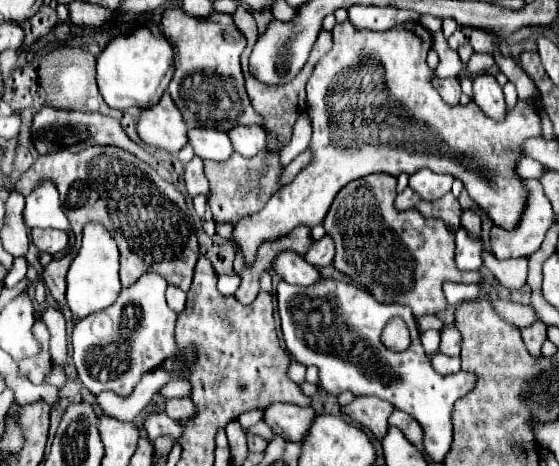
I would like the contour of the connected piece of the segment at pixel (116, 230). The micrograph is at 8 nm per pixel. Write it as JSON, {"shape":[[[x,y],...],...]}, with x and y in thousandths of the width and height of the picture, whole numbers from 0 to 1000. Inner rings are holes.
{"shape":[[[163,315],[145,328],[102,324],[70,337],[63,354],[34,384],[30,410],[41,418],[55,414],[70,384],[95,384],[102,393],[113,453],[134,500],[131,530],[123,530],[113,552],[84,564],[77,586],[81,612],[106,659],[116,655],[116,590],[141,534],[145,496],[156,474],[181,474],[209,513],[216,539],[220,616],[238,612],[256,586],[274,582],[295,594],[299,607],[338,624],[345,573],[356,552],[342,457],[331,440],[331,423],[302,388],[270,371],[252,341],[213,315]]]}

